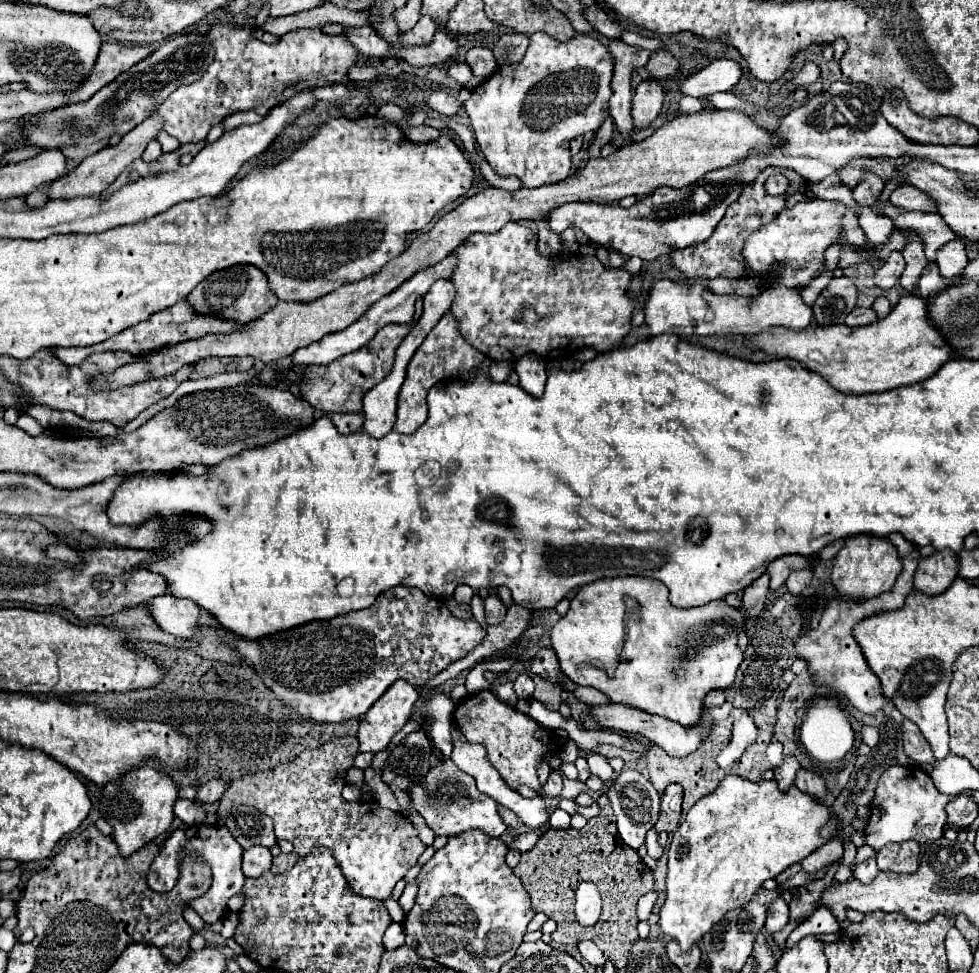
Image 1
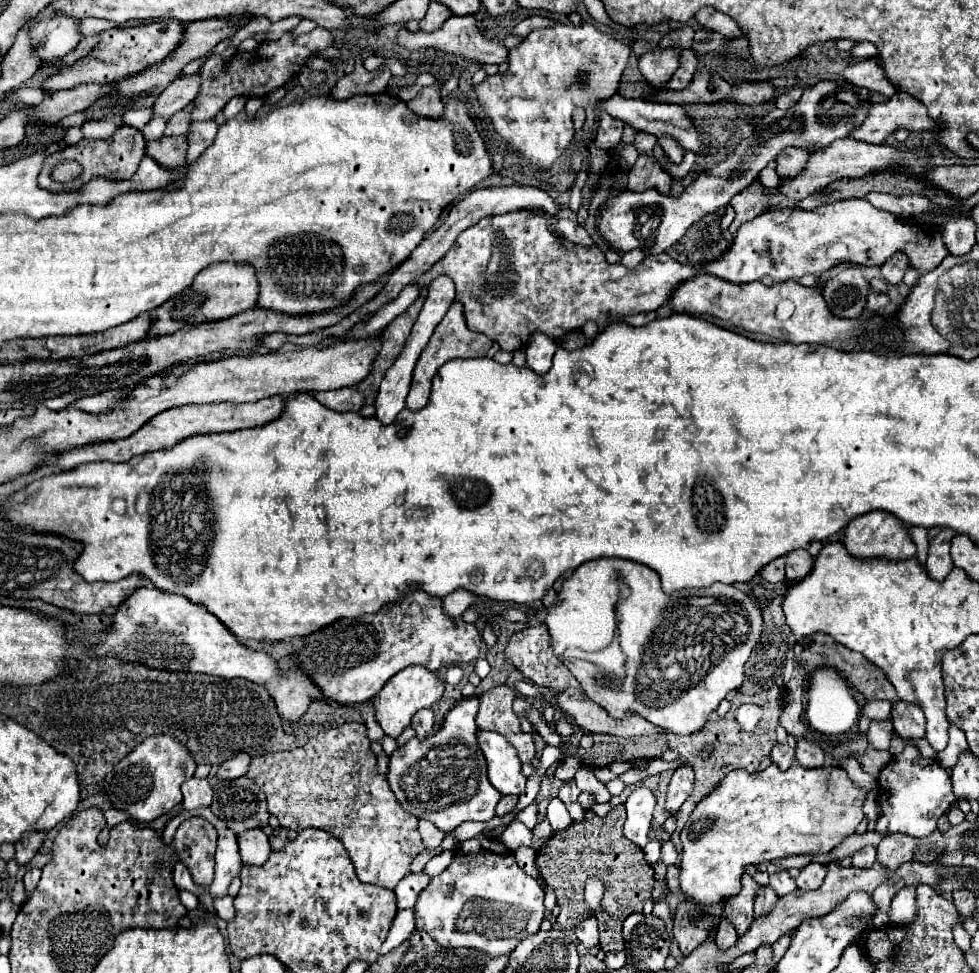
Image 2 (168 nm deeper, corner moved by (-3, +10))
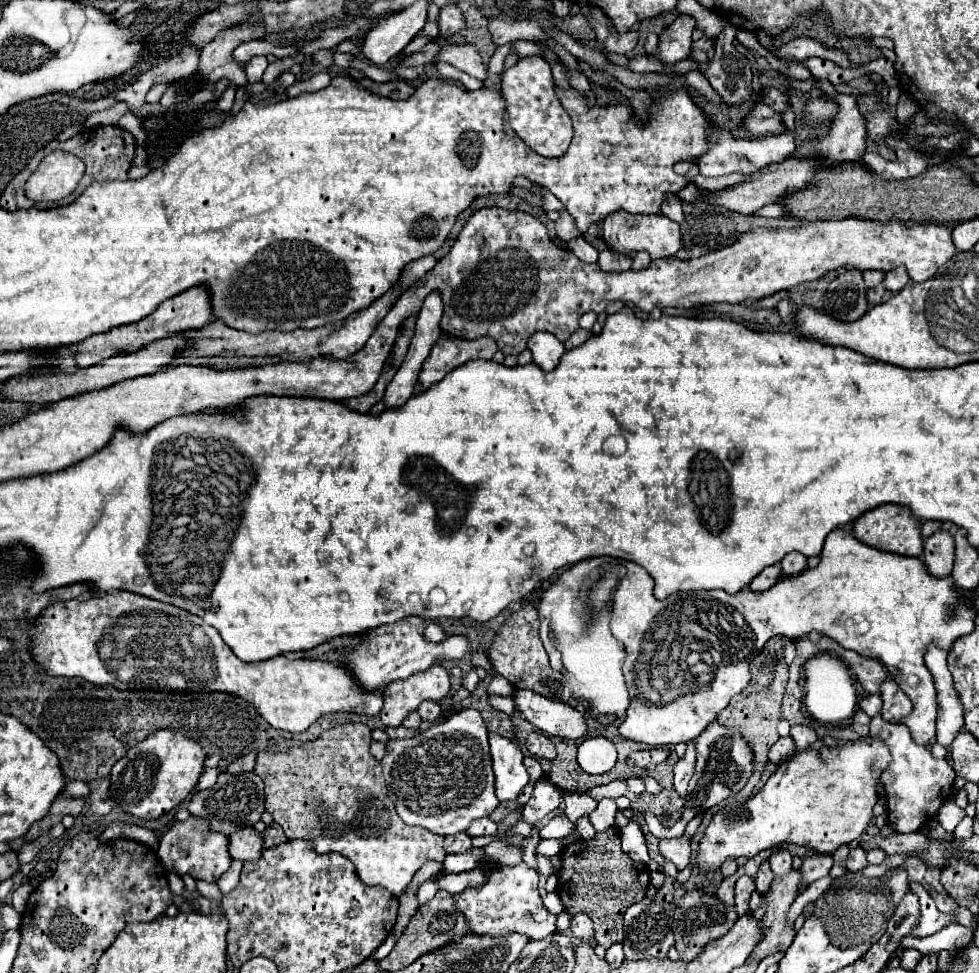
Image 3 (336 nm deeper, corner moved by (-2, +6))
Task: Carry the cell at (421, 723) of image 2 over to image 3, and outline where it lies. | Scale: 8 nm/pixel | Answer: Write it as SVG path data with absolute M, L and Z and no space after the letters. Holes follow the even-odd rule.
M422 702L420 706L418 706L418 714L420 714L420 718L424 720L424 722L428 722L428 724L432 724L432 722L436 722L436 718L440 716L440 706L438 704L434 704L434 702Z

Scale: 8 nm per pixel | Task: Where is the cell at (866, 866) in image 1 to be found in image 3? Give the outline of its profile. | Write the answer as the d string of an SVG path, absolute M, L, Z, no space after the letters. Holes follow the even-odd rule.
M854 848L854 850L850 850L848 860L846 860L846 868L848 868L850 872L858 872L858 870L862 870L862 868L866 868L866 866L868 866L866 850L862 850L862 848Z

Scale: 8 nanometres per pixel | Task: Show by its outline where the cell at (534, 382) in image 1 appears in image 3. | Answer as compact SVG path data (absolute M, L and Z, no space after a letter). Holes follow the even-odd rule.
M536 332L528 340L528 348L532 352L532 362L540 366L544 372L550 372L558 366L560 356L566 352L562 342L548 332Z

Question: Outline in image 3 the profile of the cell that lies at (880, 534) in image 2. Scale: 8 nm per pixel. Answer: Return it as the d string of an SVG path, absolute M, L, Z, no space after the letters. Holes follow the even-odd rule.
M878 506L874 510L868 510L854 522L852 530L854 538L862 544L902 554L902 556L920 556L922 554L922 536L920 536L920 522L910 514L910 510L902 506Z

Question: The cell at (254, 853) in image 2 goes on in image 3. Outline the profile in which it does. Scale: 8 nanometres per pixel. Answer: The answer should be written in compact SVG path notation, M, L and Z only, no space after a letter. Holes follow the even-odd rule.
M252 826L240 828L230 836L230 856L240 862L254 862L262 856L262 834Z

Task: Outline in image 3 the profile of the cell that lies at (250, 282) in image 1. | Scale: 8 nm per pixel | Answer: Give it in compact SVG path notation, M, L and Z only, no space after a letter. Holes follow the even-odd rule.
M198 284L194 288L184 290L178 296L162 302L150 316L146 316L140 322L124 324L124 326L112 328L112 330L108 330L104 334L94 334L94 336L86 338L84 342L78 342L74 346L54 350L54 362L52 362L52 366L54 366L54 370L60 370L60 372L74 372L78 368L86 368L86 366L98 364L100 360L112 358L116 354L126 354L126 352L140 350L142 346L150 344L154 340L168 338L170 334L186 332L186 330L198 330L198 328L202 328L202 326L206 326L210 322L214 322L214 308L212 308L210 290L204 284Z

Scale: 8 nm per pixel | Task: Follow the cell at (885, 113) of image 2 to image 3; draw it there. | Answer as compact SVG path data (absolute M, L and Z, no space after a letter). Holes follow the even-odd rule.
M838 94L836 102L840 104L840 114L832 122L830 134L818 142L806 142L794 156L826 156L826 164L842 164L856 162L866 152L866 120L860 114L858 98L852 94Z

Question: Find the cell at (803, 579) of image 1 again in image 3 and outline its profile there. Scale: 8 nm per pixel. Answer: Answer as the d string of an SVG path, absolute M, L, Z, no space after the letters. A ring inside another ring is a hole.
M790 552L782 558L780 566L782 566L784 576L796 576L796 574L806 570L806 556L800 552Z

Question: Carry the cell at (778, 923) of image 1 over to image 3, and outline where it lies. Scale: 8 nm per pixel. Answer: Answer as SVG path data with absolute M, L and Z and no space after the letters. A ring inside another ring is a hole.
M778 850L770 858L770 868L774 876L786 876L792 872L792 856L788 850Z

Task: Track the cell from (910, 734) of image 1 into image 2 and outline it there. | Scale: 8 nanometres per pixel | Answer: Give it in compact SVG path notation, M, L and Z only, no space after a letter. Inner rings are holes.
M897 700L891 708L891 720L893 720L895 732L903 740L905 738L919 740L925 736L925 716L923 716L923 710L915 704Z

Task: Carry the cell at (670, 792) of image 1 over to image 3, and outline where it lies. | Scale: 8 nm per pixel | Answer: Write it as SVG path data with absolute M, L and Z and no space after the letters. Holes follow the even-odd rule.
M688 744L688 750L686 750L684 758L680 758L678 764L674 766L674 790L680 794L680 798L686 796L688 782L690 782L690 778L694 774L694 762L696 762L694 744Z

